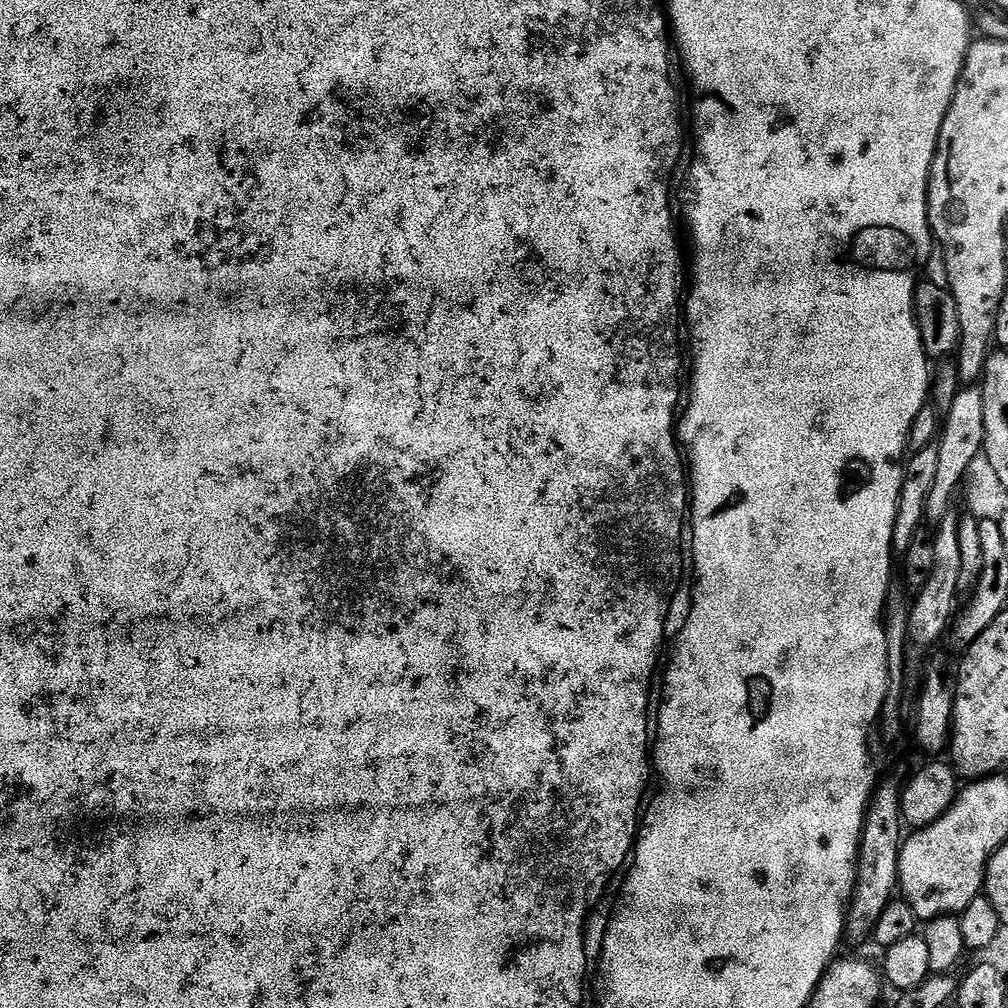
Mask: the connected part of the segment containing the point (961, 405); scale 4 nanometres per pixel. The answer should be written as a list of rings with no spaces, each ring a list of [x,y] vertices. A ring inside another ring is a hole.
[[[964,386],[952,399],[946,410],[938,440],[938,478],[934,478],[934,490],[928,495],[927,519],[939,522],[953,507],[952,499],[958,489],[965,483],[968,467],[981,454],[986,438],[986,406],[984,394],[979,387]]]

